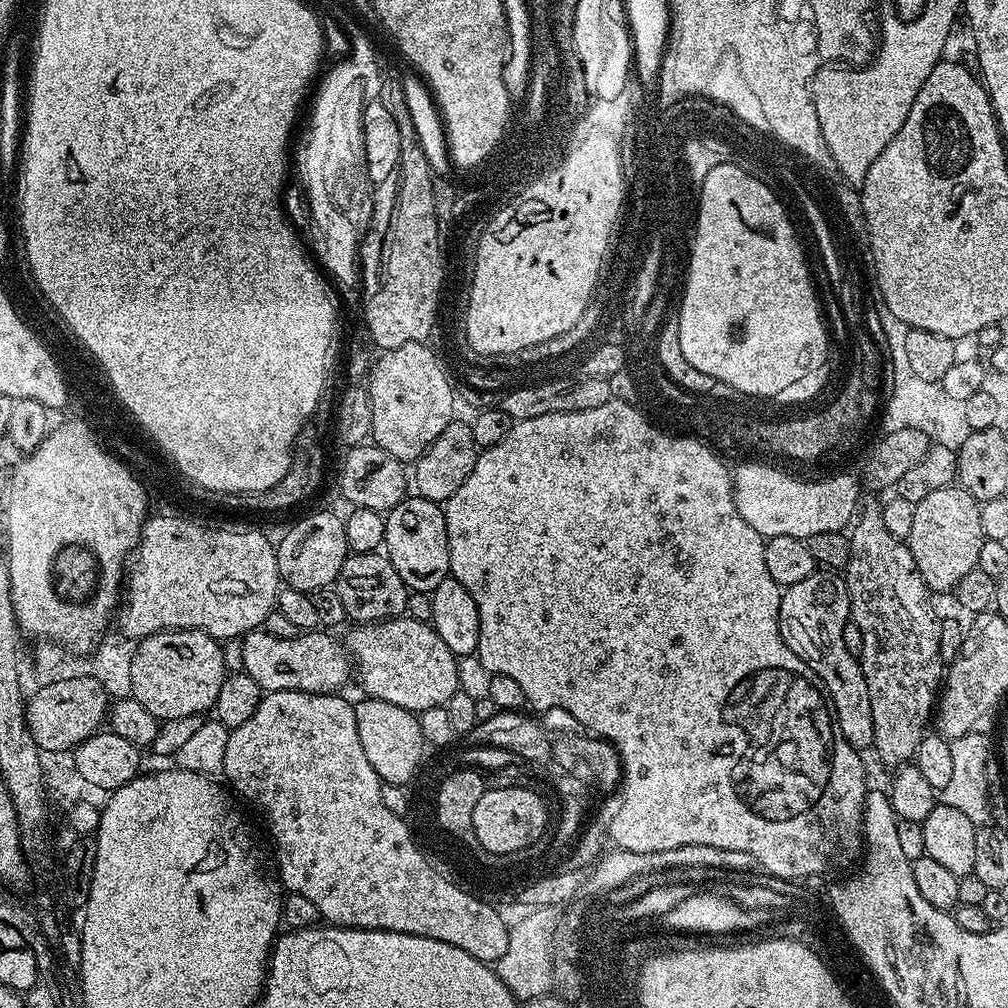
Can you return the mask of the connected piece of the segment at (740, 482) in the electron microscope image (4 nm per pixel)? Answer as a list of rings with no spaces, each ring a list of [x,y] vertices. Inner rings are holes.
[[[751,467],[740,469],[732,491],[739,497],[740,511],[744,516],[748,517],[746,510],[752,510],[752,518],[747,518],[747,524],[754,526],[754,530],[765,538],[793,536],[805,541],[810,534],[839,532],[849,527],[858,512],[859,497],[852,480],[848,479],[829,480],[824,484],[801,484],[768,471],[768,468]],[[742,498],[752,498],[752,504],[742,504]]]

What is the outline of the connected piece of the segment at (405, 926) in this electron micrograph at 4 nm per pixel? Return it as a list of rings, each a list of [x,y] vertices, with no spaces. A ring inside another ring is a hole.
[[[270,692],[261,695],[258,710],[254,710],[254,715],[247,722],[242,722],[242,726],[233,728],[228,733],[223,779],[229,785],[232,783],[250,803],[257,804],[264,811],[264,816],[272,827],[272,836],[276,839],[274,860],[278,865],[281,885],[288,892],[303,894],[309,902],[314,902],[314,906],[318,906],[321,917],[329,925],[337,928],[365,928],[398,934],[414,934],[422,938],[438,938],[442,942],[450,942],[450,946],[458,946],[466,950],[466,954],[479,960],[485,962],[500,960],[502,954],[506,954],[508,945],[506,930],[501,928],[499,919],[489,917],[488,909],[476,904],[475,900],[468,900],[463,893],[445,884],[444,880],[437,879],[431,863],[416,845],[416,838],[413,836],[409,821],[404,816],[394,814],[394,810],[390,810],[386,807],[386,802],[382,802],[382,782],[363,752],[362,742],[358,742],[355,707],[351,703],[347,704],[342,697],[343,695],[340,694],[314,694],[313,692]]]

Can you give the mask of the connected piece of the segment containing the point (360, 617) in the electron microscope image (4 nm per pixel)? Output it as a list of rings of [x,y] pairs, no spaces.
[[[383,551],[353,552],[342,562],[334,587],[342,598],[345,614],[356,624],[376,624],[380,620],[393,620],[395,616],[405,615],[410,589],[398,578],[398,570],[388,561]]]

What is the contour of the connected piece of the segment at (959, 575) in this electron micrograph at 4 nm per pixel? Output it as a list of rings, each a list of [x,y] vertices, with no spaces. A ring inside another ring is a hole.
[[[949,486],[926,494],[915,504],[914,523],[906,541],[925,584],[933,593],[951,593],[976,568],[978,550],[985,535],[980,517],[981,505],[965,488]]]

